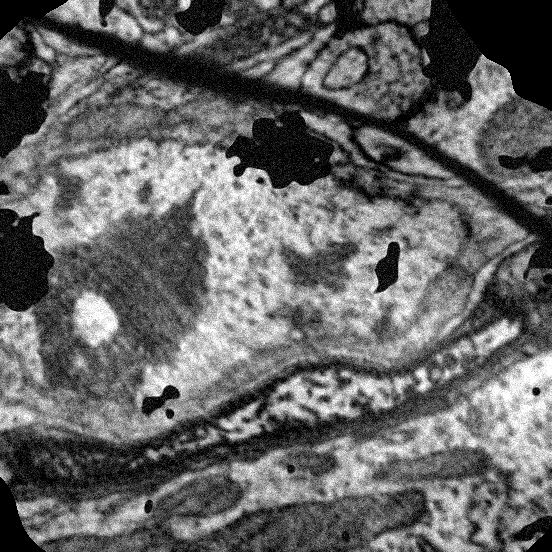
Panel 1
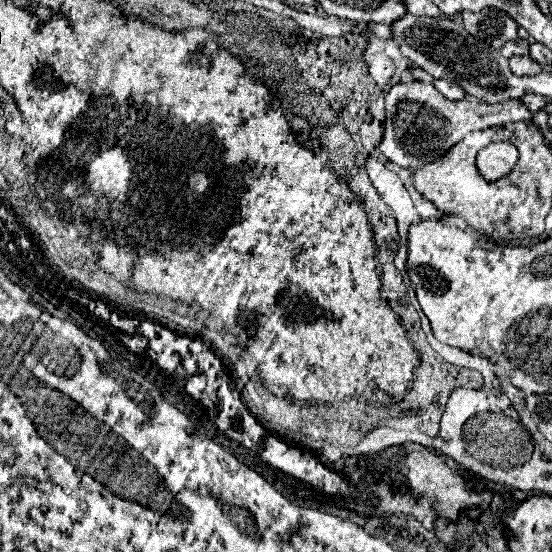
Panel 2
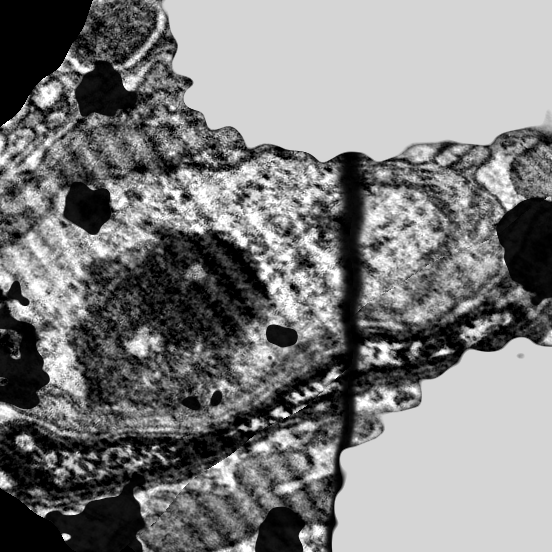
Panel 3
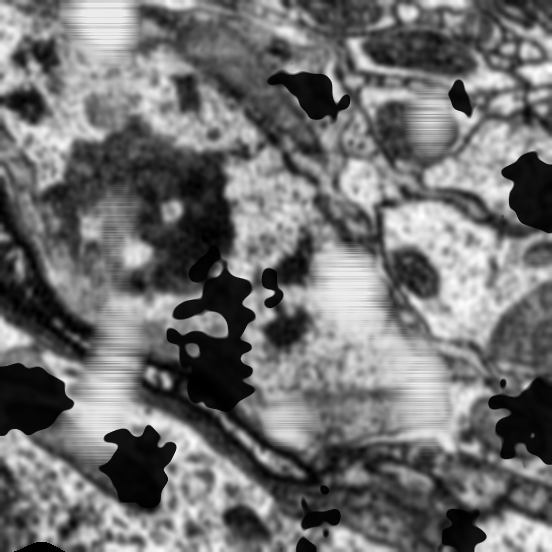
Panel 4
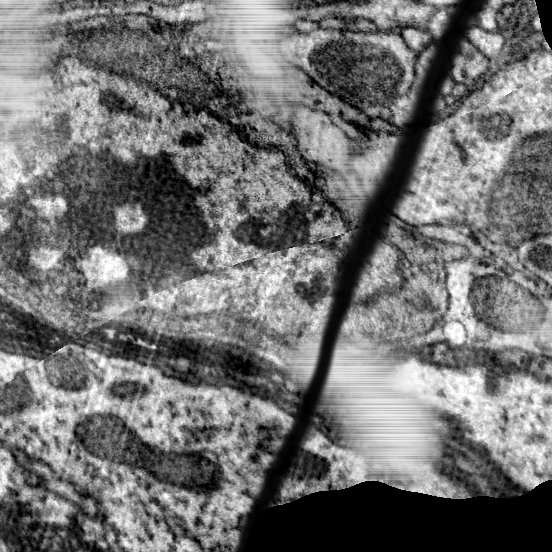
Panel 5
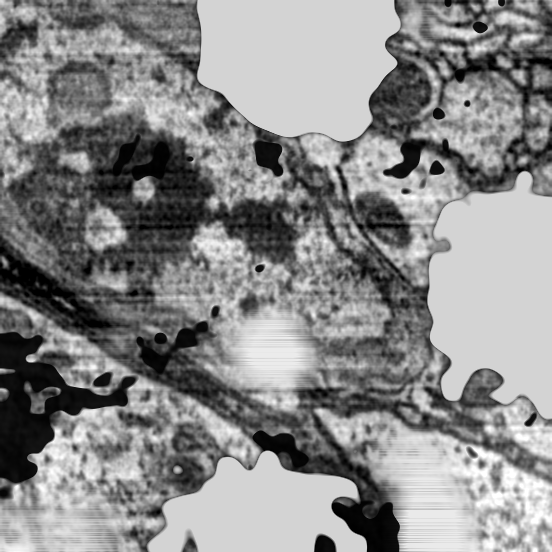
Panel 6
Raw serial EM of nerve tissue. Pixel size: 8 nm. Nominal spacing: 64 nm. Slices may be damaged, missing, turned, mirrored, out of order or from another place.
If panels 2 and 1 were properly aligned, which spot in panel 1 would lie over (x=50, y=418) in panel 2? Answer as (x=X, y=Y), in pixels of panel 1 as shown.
(x=248, y=543)

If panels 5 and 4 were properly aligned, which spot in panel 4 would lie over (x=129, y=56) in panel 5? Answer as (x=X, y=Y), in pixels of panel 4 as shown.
(x=216, y=56)

